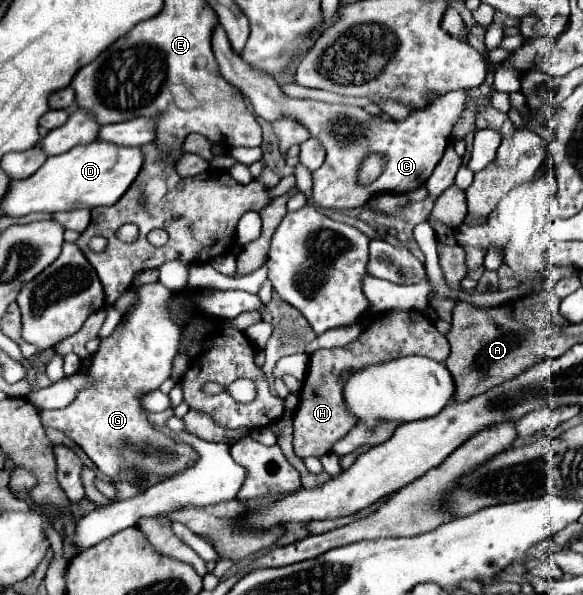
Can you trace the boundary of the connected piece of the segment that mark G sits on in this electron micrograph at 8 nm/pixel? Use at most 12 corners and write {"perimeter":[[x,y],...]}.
{"perimeter":[[162,283],[40,413],[106,477],[138,483],[196,463],[156,431],[142,397],[170,377],[180,325]]}

